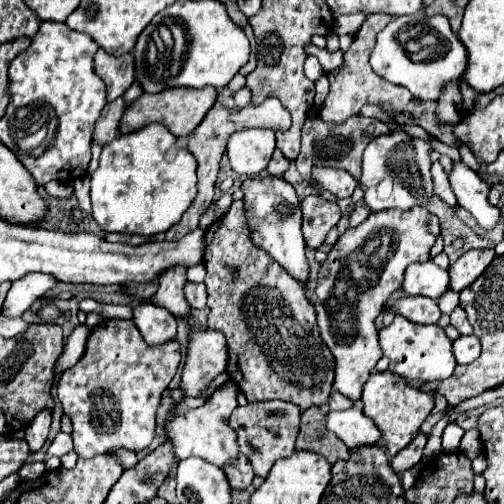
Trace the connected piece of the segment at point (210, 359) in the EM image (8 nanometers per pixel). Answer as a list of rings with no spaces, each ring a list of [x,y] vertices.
[[[206,328],[200,332],[194,330],[188,344],[184,380],[180,382],[184,398],[204,396],[212,380],[218,374],[226,372],[226,362],[228,362],[228,348],[224,334]]]

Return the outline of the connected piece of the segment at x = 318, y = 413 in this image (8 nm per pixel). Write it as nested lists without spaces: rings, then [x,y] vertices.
[[[308,408],[302,414],[302,424],[300,424],[300,434],[296,440],[296,450],[312,450],[322,456],[330,464],[334,464],[338,458],[348,456],[348,448],[340,444],[340,438],[334,436],[330,430],[324,426],[324,414],[326,410],[320,408]]]

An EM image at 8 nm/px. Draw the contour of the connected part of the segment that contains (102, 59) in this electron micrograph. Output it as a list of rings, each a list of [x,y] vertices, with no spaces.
[[[100,48],[94,58],[94,70],[108,86],[108,100],[114,100],[134,82],[134,56],[130,52],[124,56],[112,56]]]

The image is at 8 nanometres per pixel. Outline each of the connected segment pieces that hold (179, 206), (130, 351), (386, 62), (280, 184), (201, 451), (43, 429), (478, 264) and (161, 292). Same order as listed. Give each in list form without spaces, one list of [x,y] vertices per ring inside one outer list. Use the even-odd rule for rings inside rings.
[[[148,124],[136,132],[120,134],[102,146],[100,164],[92,172],[92,216],[104,232],[126,232],[154,236],[174,226],[196,198],[196,158],[184,148],[176,148],[176,136],[164,124]]]
[[[104,320],[102,324],[92,328],[84,356],[78,360],[76,366],[66,370],[58,382],[58,398],[64,406],[64,412],[70,416],[74,424],[74,452],[78,456],[90,458],[96,454],[114,452],[118,448],[138,452],[140,448],[150,446],[156,430],[156,408],[160,404],[162,392],[168,388],[170,380],[178,370],[180,358],[182,352],[180,342],[176,338],[160,346],[148,346],[132,320]]]
[[[398,16],[380,34],[370,66],[384,80],[406,86],[418,100],[438,100],[446,84],[458,82],[468,66],[468,52],[450,30],[446,16]]]
[[[256,176],[242,182],[242,192],[244,192],[244,210],[246,210],[246,222],[250,228],[250,240],[258,248],[268,252],[294,278],[298,278],[300,282],[306,282],[308,262],[304,256],[306,244],[302,238],[302,212],[300,212],[300,200],[296,196],[294,186],[284,178]]]
[[[228,382],[224,388],[216,390],[200,408],[188,410],[182,414],[174,414],[174,410],[170,412],[170,416],[166,420],[166,436],[172,440],[174,452],[180,460],[198,456],[218,468],[236,464],[236,460],[240,456],[240,446],[236,444],[236,432],[232,432],[232,428],[228,426],[228,416],[238,406],[236,392],[238,392],[238,388],[234,386],[234,382]]]
[[[44,408],[44,410],[32,420],[32,424],[26,428],[26,442],[28,442],[28,446],[30,446],[32,452],[40,450],[42,444],[46,442],[48,430],[50,430],[50,422],[52,422],[52,410],[50,410],[50,408]]]
[[[476,248],[476,250],[468,250],[464,252],[450,268],[450,288],[460,292],[464,288],[468,288],[468,284],[472,284],[494,260],[494,250],[488,248]]]
[[[170,268],[160,276],[160,288],[152,300],[152,304],[160,304],[168,308],[174,316],[186,316],[190,306],[184,298],[184,282],[186,282],[186,268]]]

